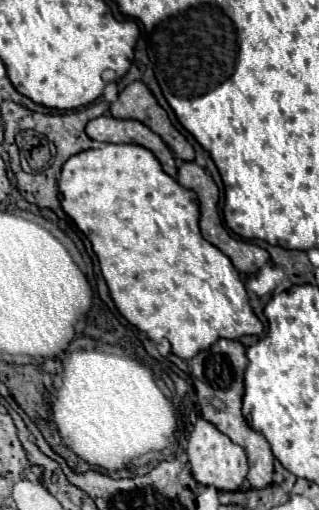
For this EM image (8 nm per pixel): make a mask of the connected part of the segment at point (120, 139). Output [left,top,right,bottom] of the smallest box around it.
[86,116,176,176]

